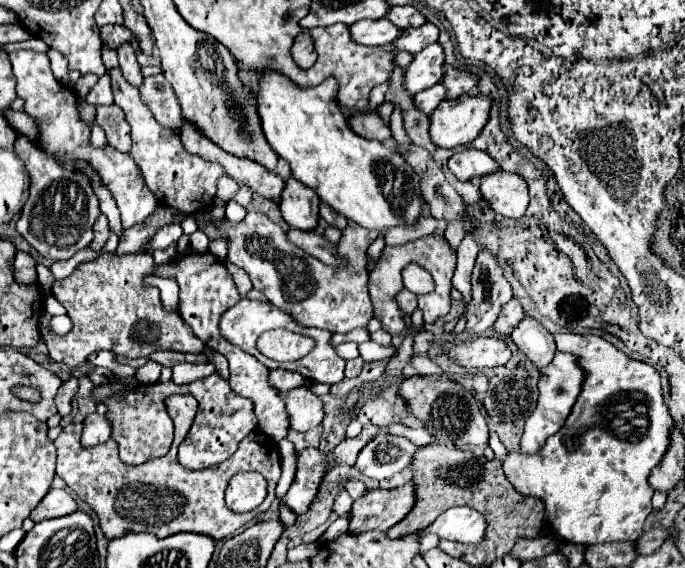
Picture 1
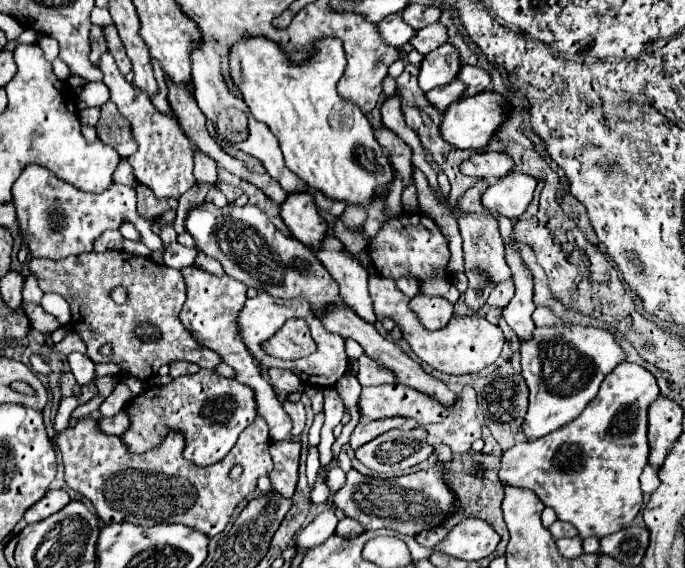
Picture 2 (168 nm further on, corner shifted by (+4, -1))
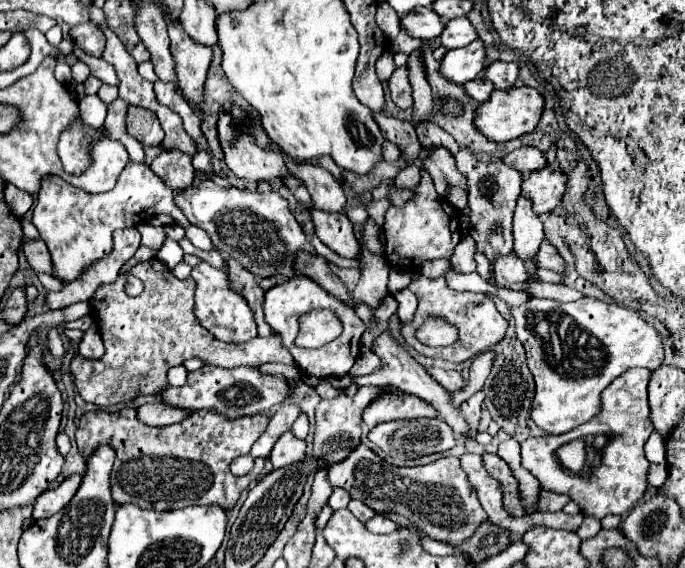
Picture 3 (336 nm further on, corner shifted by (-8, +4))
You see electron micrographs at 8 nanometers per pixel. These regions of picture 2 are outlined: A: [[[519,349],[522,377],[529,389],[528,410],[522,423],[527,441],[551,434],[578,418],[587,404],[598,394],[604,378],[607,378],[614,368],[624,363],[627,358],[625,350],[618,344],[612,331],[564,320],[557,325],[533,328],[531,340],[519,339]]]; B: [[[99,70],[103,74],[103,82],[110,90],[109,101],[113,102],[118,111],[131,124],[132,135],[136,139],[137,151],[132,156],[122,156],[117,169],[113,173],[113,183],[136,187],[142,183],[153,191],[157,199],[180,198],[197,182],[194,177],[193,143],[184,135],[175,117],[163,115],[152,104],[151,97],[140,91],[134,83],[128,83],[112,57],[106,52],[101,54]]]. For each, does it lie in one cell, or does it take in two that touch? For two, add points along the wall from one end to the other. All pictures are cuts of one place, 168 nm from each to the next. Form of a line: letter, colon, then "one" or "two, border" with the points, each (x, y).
A: one
B: two, border (128, 157), (127, 161), (133, 169), (132, 173), (138, 182)

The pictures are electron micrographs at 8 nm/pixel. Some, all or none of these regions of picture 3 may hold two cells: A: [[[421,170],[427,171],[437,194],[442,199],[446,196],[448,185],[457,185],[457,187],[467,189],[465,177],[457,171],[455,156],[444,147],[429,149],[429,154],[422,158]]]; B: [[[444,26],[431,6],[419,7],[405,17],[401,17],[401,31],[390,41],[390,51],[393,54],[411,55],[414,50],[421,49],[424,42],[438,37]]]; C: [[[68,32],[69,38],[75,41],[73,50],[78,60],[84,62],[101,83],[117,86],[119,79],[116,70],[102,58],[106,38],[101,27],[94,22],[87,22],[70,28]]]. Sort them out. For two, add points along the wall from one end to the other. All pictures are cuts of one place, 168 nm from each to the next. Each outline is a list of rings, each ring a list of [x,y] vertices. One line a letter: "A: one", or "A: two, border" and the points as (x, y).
A: one
B: two, border (401, 29), (412, 36), (423, 42)
C: two, border (75, 43), (89, 54), (101, 58)

